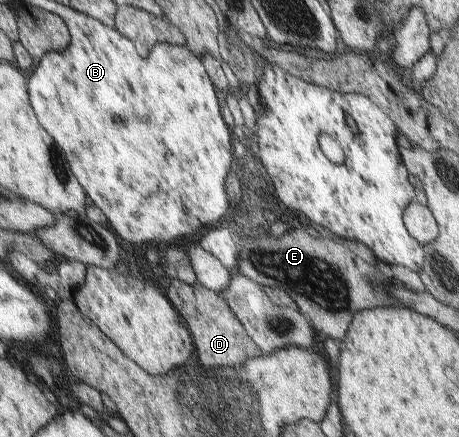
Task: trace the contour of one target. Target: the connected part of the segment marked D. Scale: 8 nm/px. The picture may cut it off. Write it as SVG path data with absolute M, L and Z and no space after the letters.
M172 278L166 295L175 304L176 311L184 316L185 322L190 324L192 339L196 344L196 358L204 367L223 365L240 369L248 358L262 356L261 349L248 337L241 323L217 292L210 291L197 281L188 285Z

